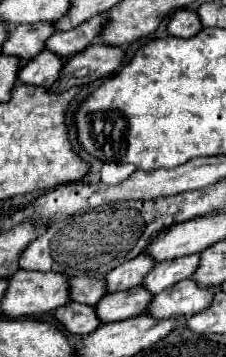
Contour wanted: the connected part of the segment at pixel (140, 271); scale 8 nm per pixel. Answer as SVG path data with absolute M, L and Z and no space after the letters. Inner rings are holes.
M139 255L131 261L125 261L123 265L115 267L111 273L107 273L107 291L117 293L117 291L127 291L131 287L141 285L143 277L153 269L155 261L149 255Z

